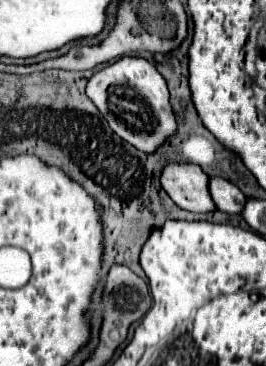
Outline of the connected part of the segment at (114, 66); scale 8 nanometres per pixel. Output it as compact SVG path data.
M123 56L109 66L95 70L85 88L89 100L105 116L111 130L137 150L155 152L175 130L175 116L169 104L169 90L163 76L151 62L139 56Z

